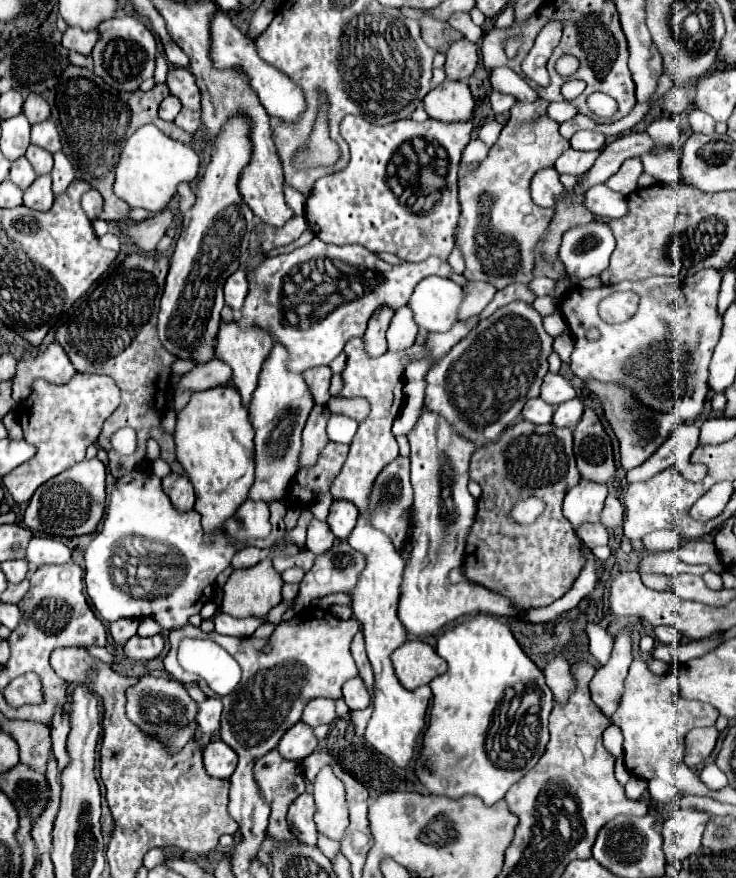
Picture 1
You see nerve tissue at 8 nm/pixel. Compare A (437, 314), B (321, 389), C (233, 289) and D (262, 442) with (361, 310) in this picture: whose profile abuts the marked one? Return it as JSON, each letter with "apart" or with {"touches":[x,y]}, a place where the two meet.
{"A":{"touches":[420,280]},"B":{"touches":[315,366]},"C":{"touches":[247,292]},"D":{"touches":[286,358]}}

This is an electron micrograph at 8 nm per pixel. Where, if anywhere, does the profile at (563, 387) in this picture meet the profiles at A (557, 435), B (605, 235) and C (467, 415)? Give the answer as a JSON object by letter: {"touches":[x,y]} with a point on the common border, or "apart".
{"A":"apart","B":"apart","C":{"touches":[541,383]}}

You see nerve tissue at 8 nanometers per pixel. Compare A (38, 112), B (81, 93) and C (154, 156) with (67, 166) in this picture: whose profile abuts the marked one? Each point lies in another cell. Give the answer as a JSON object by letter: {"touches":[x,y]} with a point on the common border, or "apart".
{"A":"apart","B":{"touches":[73,167]},"C":"apart"}

